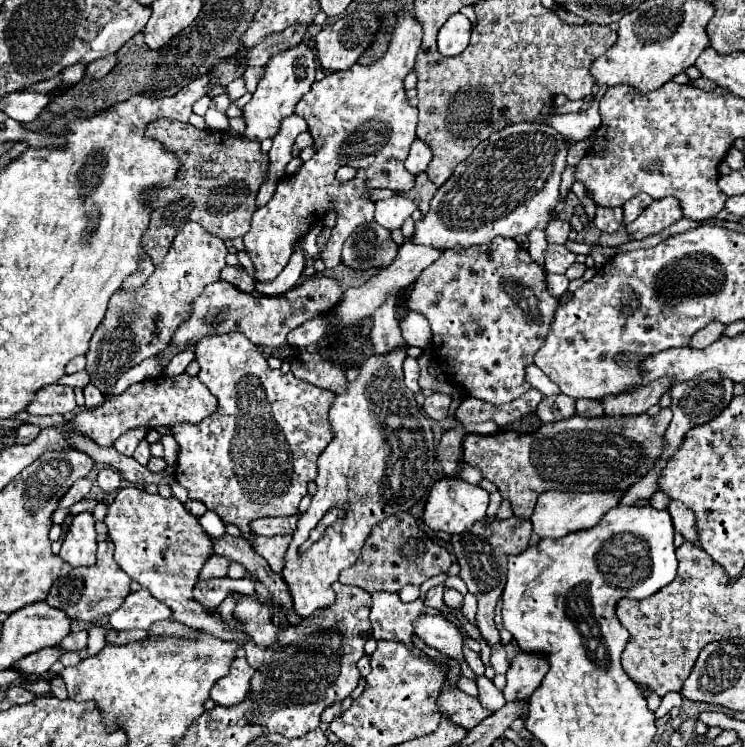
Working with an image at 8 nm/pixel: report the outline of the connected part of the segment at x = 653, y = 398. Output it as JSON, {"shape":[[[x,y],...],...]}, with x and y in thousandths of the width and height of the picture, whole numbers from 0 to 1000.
{"shape":[[[889,505],[886,510],[875,510],[870,515],[859,515],[856,521],[835,529],[819,529],[808,537],[811,553],[816,558],[843,558],[843,556],[859,556],[867,553],[875,542],[886,537],[889,529],[899,523],[902,515],[897,515],[897,505]]]}

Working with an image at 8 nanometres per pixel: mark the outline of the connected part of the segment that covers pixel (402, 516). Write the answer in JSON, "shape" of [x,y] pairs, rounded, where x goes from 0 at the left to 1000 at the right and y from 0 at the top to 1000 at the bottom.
{"shape":[[[532,687],[515,695],[510,703],[499,705],[499,714],[489,727],[486,743],[481,746],[478,756],[462,762],[454,778],[459,783],[478,783],[494,794],[505,794],[505,791],[534,794],[542,783],[550,780],[566,783],[572,775],[599,767],[604,754],[607,754],[604,740],[593,730],[580,724],[561,705],[558,695],[550,687]]]}

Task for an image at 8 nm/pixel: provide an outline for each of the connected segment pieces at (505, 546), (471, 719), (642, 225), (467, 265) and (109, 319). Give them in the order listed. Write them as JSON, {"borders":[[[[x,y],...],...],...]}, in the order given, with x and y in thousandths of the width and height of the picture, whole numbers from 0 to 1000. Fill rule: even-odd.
{"borders":[[[[652,692],[650,697],[642,697],[634,703],[631,711],[607,716],[607,738],[615,748],[617,756],[617,775],[626,780],[628,791],[639,797],[642,802],[642,842],[647,853],[660,863],[660,866],[674,866],[671,863],[671,850],[663,837],[663,813],[677,791],[679,783],[679,754],[682,743],[701,740],[709,732],[709,722],[714,716],[714,703],[709,695],[698,692],[685,692],[685,695],[666,695],[666,692]]],[[[601,917],[593,920],[593,928],[588,933],[588,946],[591,946],[593,960],[604,963],[607,968],[612,968],[623,976],[634,976],[650,960],[660,957],[660,952],[647,946],[642,936],[626,930],[617,922],[604,922]]],[[[891,264],[883,269],[875,269],[872,277],[862,282],[862,288],[843,301],[843,315],[848,323],[859,323],[864,317],[881,315],[915,293],[915,280],[913,272],[905,264]]],[[[666,317],[666,323],[634,331],[607,331],[596,336],[585,352],[572,357],[556,376],[548,414],[569,422],[577,430],[583,446],[583,467],[593,497],[617,518],[628,531],[674,542],[703,529],[711,515],[703,505],[706,489],[717,486],[719,470],[730,462],[741,438],[741,424],[752,403],[733,384],[733,365],[714,349],[711,339],[701,333],[690,320]],[[677,379],[695,382],[679,392]]],[[[250,299],[236,315],[226,341],[207,365],[199,371],[193,384],[183,390],[158,387],[145,406],[137,435],[123,448],[115,473],[115,497],[121,510],[142,529],[164,499],[185,489],[188,483],[217,473],[231,459],[231,446],[258,419],[258,403],[274,390],[279,379],[295,373],[295,363],[303,357],[306,333],[295,317],[282,315],[266,299]]]]}

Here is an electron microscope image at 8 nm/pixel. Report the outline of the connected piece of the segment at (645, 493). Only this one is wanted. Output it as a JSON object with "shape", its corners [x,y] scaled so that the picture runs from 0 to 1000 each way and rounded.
{"shape":[[[889,606],[886,617],[881,622],[875,622],[870,636],[864,636],[864,644],[856,644],[848,655],[843,655],[843,660],[835,665],[832,676],[851,676],[856,668],[872,668],[872,663],[883,655],[883,636],[891,622],[894,622],[894,614]]]}

